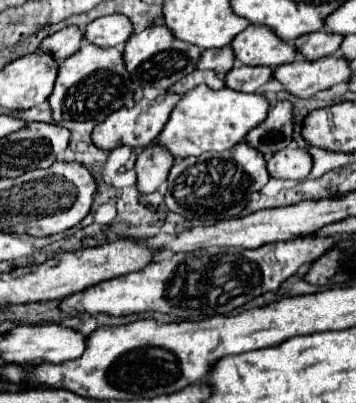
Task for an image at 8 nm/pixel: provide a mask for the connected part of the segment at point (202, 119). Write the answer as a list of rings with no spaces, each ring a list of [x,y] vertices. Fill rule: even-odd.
[[[201,85],[181,97],[181,101],[171,111],[161,135],[157,137],[157,143],[165,147],[175,159],[185,159],[191,155],[197,157],[205,151],[227,151],[243,141],[245,135],[267,117],[267,111],[269,103],[263,95],[237,93],[227,87],[213,91]]]

